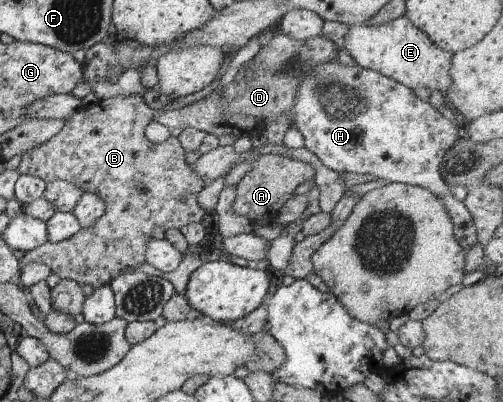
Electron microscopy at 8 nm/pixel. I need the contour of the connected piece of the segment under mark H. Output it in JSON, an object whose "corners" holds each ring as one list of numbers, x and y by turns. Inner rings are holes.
{"corners":[[339,61,328,62,320,64,300,84,296,102,292,104,292,116,294,116,295,127,304,137,305,147,315,154,325,167,338,173,372,174,388,183,398,182,422,186,444,202,453,220,454,237,462,247,462,251,467,253,477,243,477,230,472,215,463,202,450,193,440,170,446,152,456,144,461,135,460,128,430,103,414,96,410,88,380,72,362,68,358,64,344,66]]}

